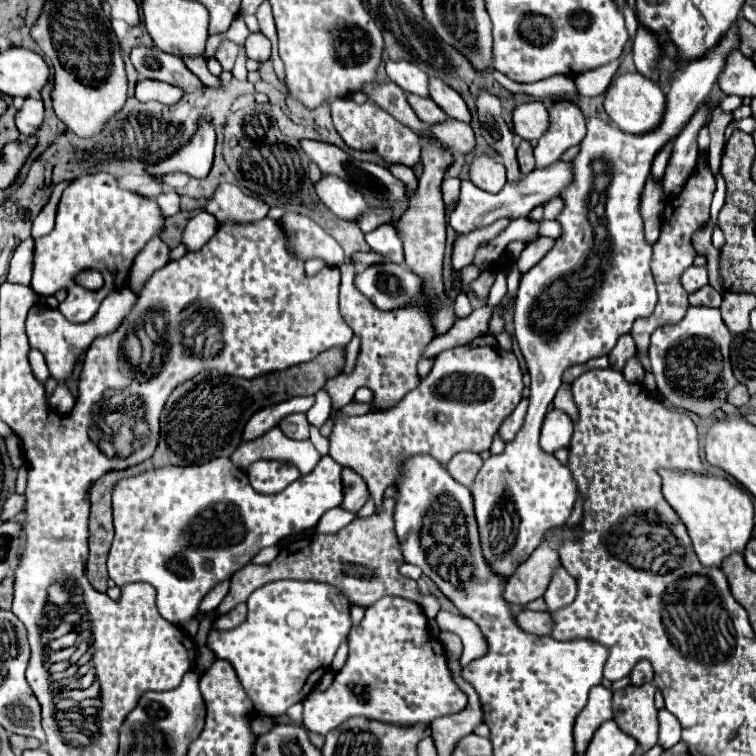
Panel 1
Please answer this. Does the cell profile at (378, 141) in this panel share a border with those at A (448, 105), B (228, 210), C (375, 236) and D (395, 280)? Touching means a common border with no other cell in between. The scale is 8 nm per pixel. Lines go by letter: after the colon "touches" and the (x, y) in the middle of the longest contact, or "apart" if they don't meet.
A: apart
B: apart
C: apart
D: apart

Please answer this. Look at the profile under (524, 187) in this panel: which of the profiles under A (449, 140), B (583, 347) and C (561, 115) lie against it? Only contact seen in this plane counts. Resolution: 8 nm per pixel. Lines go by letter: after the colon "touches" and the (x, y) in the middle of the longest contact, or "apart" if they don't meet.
A: apart
B: touches (572, 180)
C: touches (548, 166)

